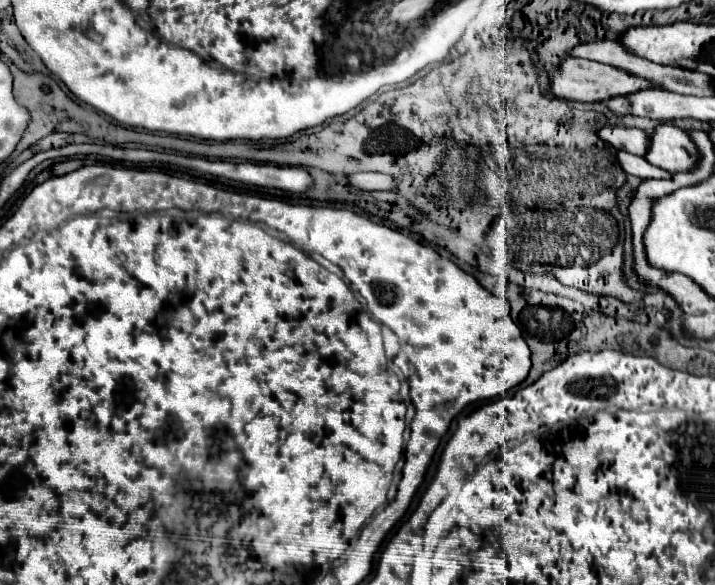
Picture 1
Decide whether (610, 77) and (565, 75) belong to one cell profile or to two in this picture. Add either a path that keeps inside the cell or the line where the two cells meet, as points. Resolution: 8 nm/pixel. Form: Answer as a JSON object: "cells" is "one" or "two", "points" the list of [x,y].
{"cells":"one","points":[[587,74]]}

